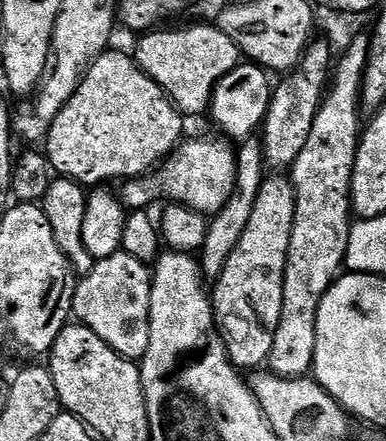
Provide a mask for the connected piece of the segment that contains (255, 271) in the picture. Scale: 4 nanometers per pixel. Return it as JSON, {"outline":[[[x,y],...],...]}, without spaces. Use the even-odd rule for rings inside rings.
{"outline":[[[267,179],[258,191],[256,206],[252,206],[252,218],[228,258],[225,268],[212,288],[215,325],[223,332],[226,352],[233,366],[241,371],[250,370],[269,361],[272,350],[272,338],[279,326],[280,314],[283,313],[284,270],[287,266],[288,246],[292,238],[294,221],[294,186],[293,183],[281,184],[278,180]]]}

